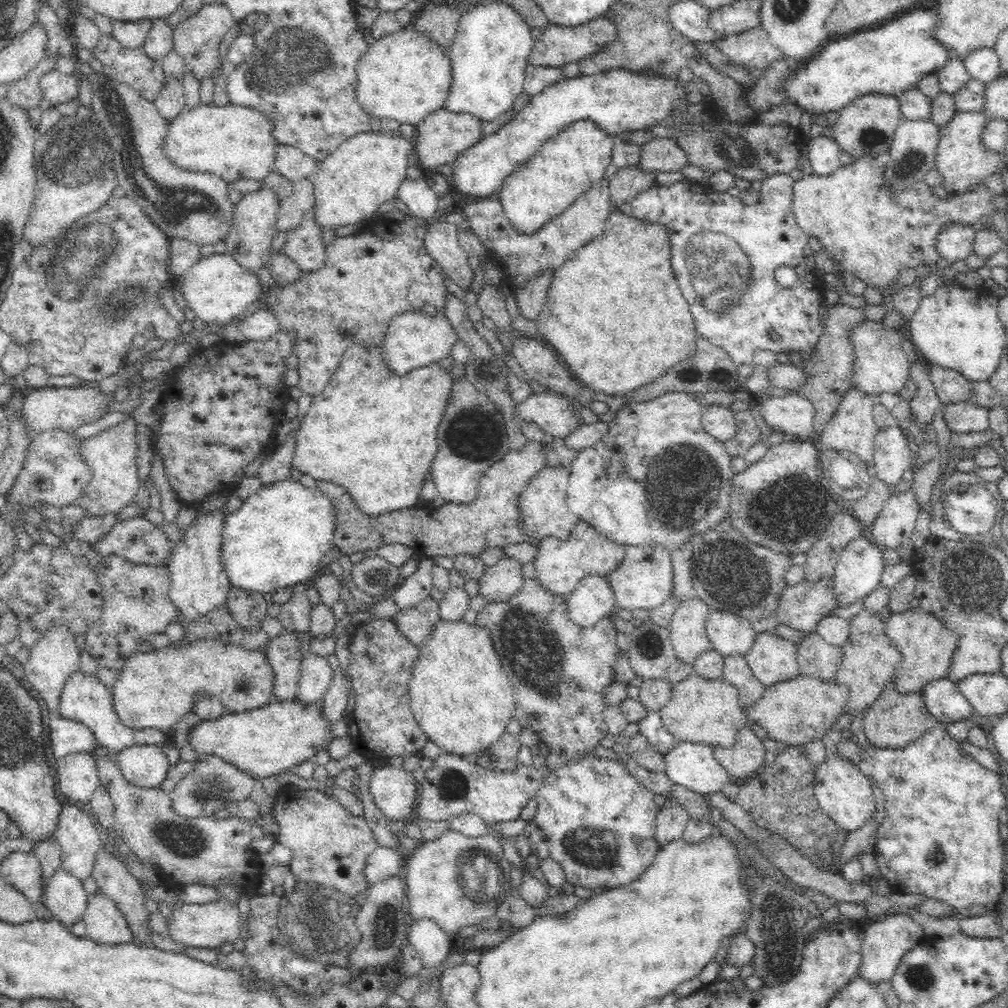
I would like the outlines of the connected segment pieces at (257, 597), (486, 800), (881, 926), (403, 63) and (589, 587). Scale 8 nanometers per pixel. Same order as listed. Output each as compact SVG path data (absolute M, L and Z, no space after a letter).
M231 587L225 604L246 631L260 630L262 620L268 615L263 595L253 589Z
M442 752L419 783L419 802L414 818L440 822L460 813L474 813L489 825L517 819L526 802L535 798L549 772L545 767L526 766L520 762L510 771L493 771L470 763L463 756Z
M886 913L881 917L874 918L864 930L861 938L861 969L860 977L869 978L870 982L880 984L880 982L891 981L896 968L905 959L905 954L918 947L920 941L925 936L924 929L920 927L916 920L912 919L910 913Z
M410 25L377 39L362 56L357 77L358 103L366 113L411 127L445 106L452 84L452 65L448 50Z
M590 573L582 577L574 591L567 596L570 619L577 625L593 625L601 618L610 617L615 604L615 595L607 575L601 573Z

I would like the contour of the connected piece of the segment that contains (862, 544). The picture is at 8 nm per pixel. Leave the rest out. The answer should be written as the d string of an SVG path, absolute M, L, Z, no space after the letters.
M867 534L852 540L844 547L833 574L835 596L840 606L846 607L858 600L863 600L880 586L882 572L888 563L884 558L885 551L881 546L874 544Z

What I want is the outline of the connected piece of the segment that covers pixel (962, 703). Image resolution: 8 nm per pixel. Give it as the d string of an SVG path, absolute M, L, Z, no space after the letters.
M947 676L929 681L920 691L926 709L936 717L939 724L965 721L972 714L972 705L958 690L957 683Z

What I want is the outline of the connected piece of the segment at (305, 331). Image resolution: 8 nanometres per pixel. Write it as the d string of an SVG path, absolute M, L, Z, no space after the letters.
M408 213L404 220L379 217L366 223L362 230L344 237L335 236L325 248L325 263L314 271L302 271L300 280L290 286L270 286L265 289L259 305L270 306L278 317L278 328L296 329L297 346L292 355L298 358L299 380L296 385L310 396L322 392L336 372L346 349L358 342L380 345L393 316L406 311L418 311L424 304L431 304L440 311L449 294L442 279L444 269L425 249L425 233L429 222Z

